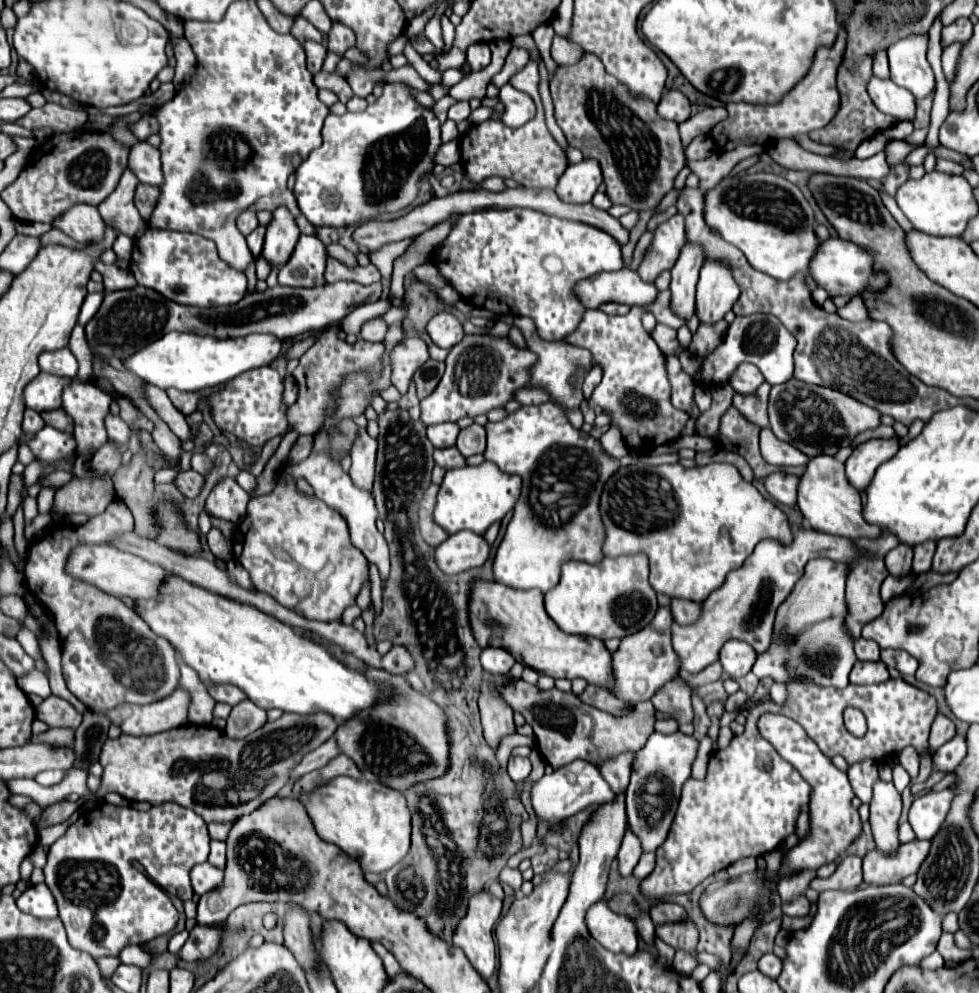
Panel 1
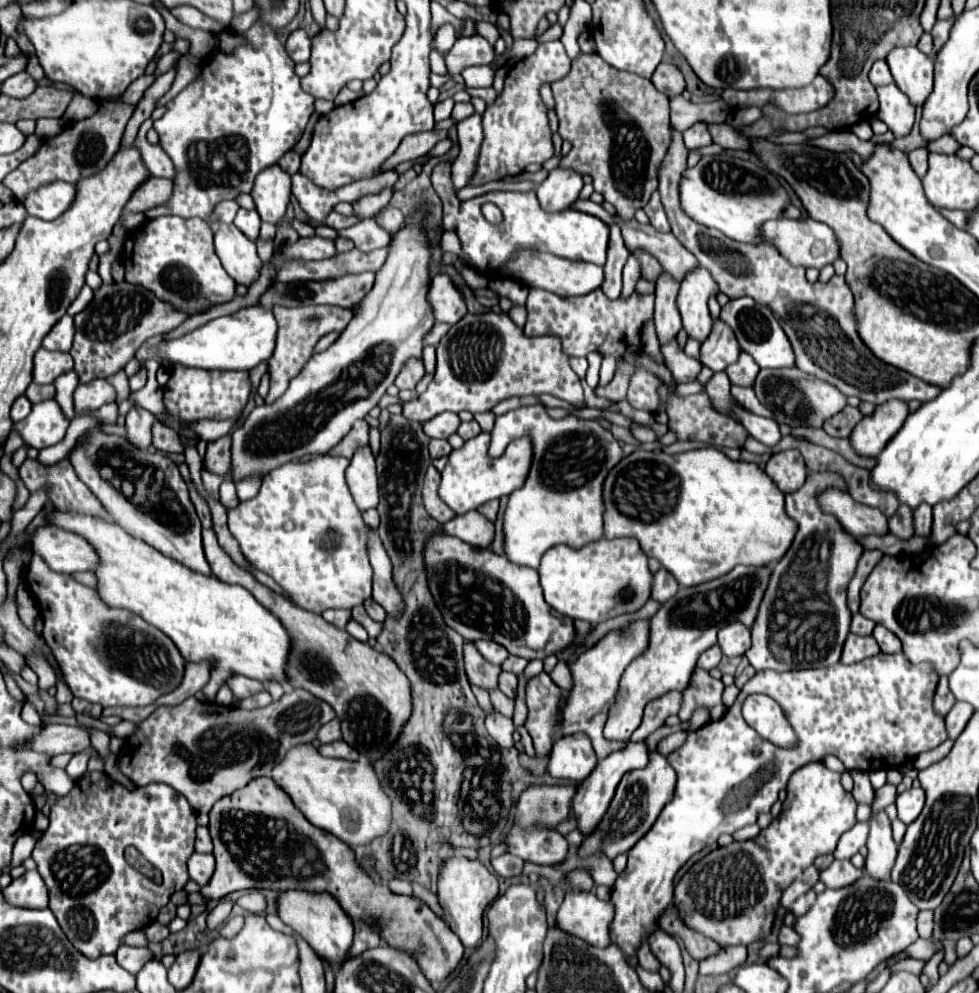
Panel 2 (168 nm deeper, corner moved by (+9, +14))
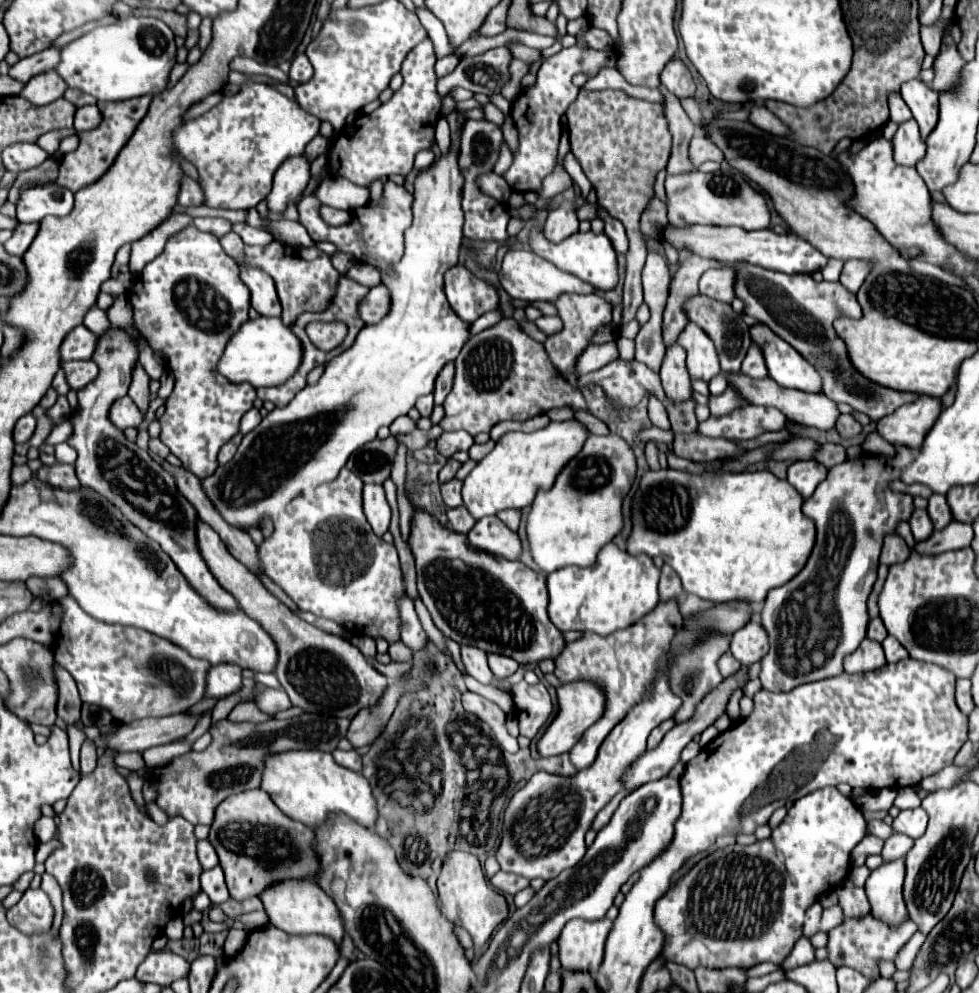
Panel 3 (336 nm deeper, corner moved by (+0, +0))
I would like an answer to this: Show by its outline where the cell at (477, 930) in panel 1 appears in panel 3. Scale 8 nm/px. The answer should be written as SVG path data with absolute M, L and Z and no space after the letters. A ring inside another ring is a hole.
M450 852L444 860L442 872L438 876L438 894L440 894L440 910L446 918L452 920L452 908L456 908L456 920L462 928L466 928L472 936L474 948L480 950L490 940L496 926L500 926L508 918L508 904L504 896L494 890L494 886L486 880L482 866L474 854L468 852Z

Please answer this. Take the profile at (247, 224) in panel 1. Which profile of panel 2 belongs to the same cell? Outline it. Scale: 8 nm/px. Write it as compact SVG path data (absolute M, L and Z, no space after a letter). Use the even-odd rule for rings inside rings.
M225 200L225 202L219 202L219 206L213 208L213 214L211 214L211 220L217 220L217 222L225 222L225 224L231 224L235 214L237 214L239 206L235 200Z

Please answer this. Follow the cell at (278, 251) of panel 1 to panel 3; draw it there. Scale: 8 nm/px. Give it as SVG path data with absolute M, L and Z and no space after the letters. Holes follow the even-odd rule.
M294 156L292 160L286 160L282 168L278 168L278 172L274 174L274 186L270 190L270 196L266 198L270 212L284 214L288 204L302 196L310 182L308 168L310 166L304 156Z

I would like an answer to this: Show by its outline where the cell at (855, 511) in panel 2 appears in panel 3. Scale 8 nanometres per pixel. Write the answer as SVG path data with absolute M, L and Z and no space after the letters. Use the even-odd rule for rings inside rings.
M886 534L884 536L884 544L882 544L882 554L880 554L880 562L890 566L896 562L904 562L910 556L910 548L904 542L902 536L898 534Z

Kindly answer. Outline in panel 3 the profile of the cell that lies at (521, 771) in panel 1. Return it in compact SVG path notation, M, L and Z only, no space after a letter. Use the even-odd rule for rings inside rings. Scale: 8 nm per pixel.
M464 692L462 694L462 706L466 712L476 714L482 722L486 722L492 728L500 748L504 748L506 752L512 752L512 754L518 752L518 742L514 736L510 736L510 732L506 728L506 712L498 704L486 700L478 694Z

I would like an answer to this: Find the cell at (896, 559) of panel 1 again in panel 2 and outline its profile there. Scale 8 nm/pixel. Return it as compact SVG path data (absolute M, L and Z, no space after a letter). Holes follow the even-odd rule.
M901 504L895 516L889 518L889 532L901 538L911 538L915 528L913 528L913 510L907 504Z

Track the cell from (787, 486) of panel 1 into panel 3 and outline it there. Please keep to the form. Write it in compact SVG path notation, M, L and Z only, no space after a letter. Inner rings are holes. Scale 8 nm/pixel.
M798 460L798 462L792 462L788 466L788 476L786 480L800 492L800 496L806 500L814 494L816 486L826 478L828 470L814 462L814 460Z

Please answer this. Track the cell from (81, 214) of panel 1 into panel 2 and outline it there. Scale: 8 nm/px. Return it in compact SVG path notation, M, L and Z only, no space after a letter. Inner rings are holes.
M49 182L47 186L35 188L27 194L23 206L27 214L37 216L41 220L55 220L59 218L73 202L75 198L75 186L69 182Z

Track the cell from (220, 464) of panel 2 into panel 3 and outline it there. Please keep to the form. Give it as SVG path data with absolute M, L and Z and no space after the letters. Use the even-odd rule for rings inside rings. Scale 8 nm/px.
M236 434L236 436L234 436L234 440L230 440L228 444L224 444L224 446L220 448L218 464L228 464L228 462L232 460L232 456L234 456L234 452L236 452L236 448L238 448L240 440L242 440L242 434Z

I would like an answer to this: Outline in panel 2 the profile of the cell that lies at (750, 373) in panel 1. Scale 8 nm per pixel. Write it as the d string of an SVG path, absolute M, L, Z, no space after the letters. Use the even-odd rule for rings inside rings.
M721 318L713 320L713 330L709 338L701 344L701 362L713 372L721 372L729 364L737 362L739 352L741 348L733 330L729 330L729 326Z

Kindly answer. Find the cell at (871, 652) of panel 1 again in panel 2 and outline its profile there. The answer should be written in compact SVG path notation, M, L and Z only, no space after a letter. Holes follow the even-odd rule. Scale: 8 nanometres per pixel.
M853 614L853 622L851 622L851 632L853 634L861 634L861 636L869 636L871 632L873 632L873 628L875 628L875 622L873 620L869 620L869 618L865 618L863 614Z

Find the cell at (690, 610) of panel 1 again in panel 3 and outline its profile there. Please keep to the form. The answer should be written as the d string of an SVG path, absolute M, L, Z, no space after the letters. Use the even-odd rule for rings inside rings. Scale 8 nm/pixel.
M664 564L662 576L660 576L660 600L670 602L670 600L680 600L682 596L684 596L684 590L678 574L668 564Z

